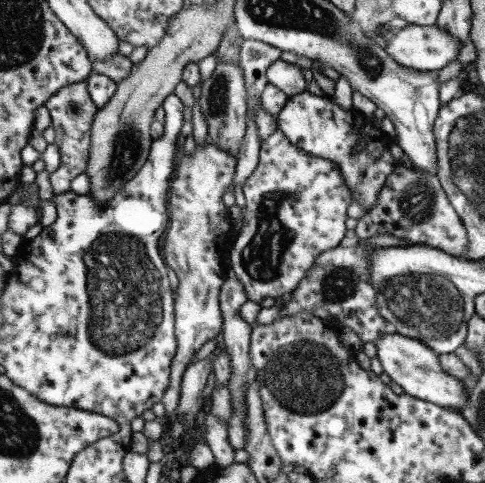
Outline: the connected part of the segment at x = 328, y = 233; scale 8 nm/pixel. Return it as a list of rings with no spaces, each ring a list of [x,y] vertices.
[[[280,128],[271,138],[263,141],[259,165],[244,182],[242,190],[246,199],[243,225],[234,236],[228,260],[230,268],[245,284],[249,302],[260,304],[265,297],[277,299],[291,294],[307,277],[317,257],[339,246],[345,232],[345,208],[351,193],[338,165],[303,151]]]

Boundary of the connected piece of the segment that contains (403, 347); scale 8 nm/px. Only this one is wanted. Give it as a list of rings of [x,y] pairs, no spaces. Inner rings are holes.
[[[387,332],[385,336],[373,340],[376,347],[376,357],[379,360],[383,372],[403,393],[414,396],[419,400],[439,405],[445,408],[455,408],[458,412],[465,406],[468,394],[465,386],[457,378],[446,374],[439,365],[438,353],[423,344],[420,340],[403,336],[399,333]]]

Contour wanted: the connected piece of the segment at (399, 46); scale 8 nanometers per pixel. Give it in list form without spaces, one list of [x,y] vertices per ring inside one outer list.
[[[433,24],[429,26],[407,25],[393,30],[382,48],[395,63],[405,68],[412,68],[413,71],[437,71],[455,60],[461,45],[462,42],[458,42],[456,38]]]

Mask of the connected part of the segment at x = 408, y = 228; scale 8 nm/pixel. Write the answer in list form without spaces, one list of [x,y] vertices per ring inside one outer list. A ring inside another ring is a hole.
[[[405,162],[397,164],[391,175],[387,175],[375,205],[356,220],[354,231],[355,239],[388,234],[409,241],[411,245],[422,243],[457,258],[464,254],[468,244],[465,228],[449,204],[437,176],[412,168]]]

